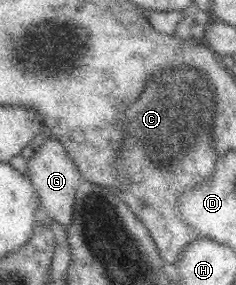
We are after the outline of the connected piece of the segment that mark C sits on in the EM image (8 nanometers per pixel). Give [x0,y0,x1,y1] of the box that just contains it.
[114,67,218,264]

